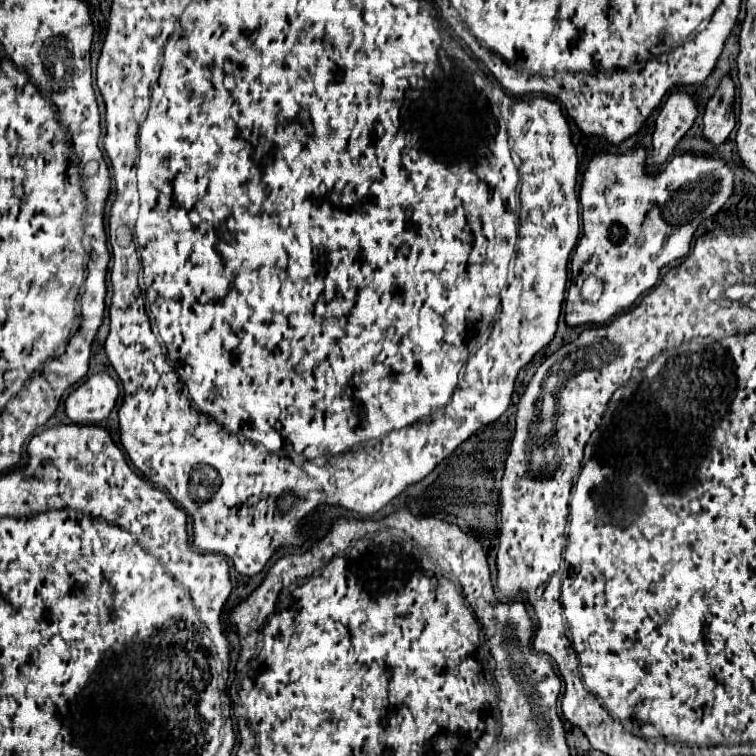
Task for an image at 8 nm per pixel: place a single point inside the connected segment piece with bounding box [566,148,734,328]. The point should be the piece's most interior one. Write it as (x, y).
(634, 223)

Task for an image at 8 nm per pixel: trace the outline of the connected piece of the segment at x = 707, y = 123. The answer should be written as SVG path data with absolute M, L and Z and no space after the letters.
M724 78L706 104L704 112L704 138L712 146L722 146L728 138L728 134L734 128L734 82L730 78Z

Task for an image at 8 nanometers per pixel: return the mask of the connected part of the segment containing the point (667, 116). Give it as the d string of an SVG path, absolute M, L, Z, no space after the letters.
M674 92L662 104L656 118L656 130L652 134L654 164L664 164L674 152L678 140L690 130L696 118L696 104L686 92Z

